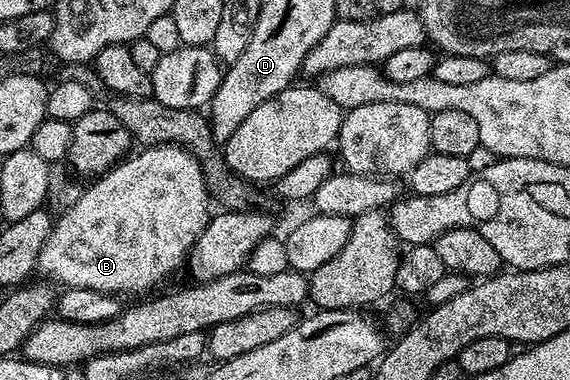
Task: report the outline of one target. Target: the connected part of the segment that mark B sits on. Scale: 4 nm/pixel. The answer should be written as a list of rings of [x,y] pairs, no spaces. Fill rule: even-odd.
[[[165,143],[161,147],[146,147],[138,150],[136,153],[130,154],[121,160],[116,167],[106,171],[104,175],[92,180],[82,190],[79,201],[75,201],[75,205],[71,205],[71,209],[60,212],[59,218],[53,224],[53,232],[47,237],[47,241],[43,245],[43,249],[37,258],[36,270],[42,271],[46,280],[52,281],[57,285],[65,287],[82,287],[83,289],[95,289],[96,291],[106,291],[108,295],[120,296],[121,291],[126,291],[129,295],[140,296],[142,293],[149,293],[156,283],[161,283],[165,279],[165,275],[173,275],[177,270],[186,266],[189,258],[189,252],[196,245],[198,237],[201,236],[205,229],[205,224],[210,218],[211,196],[205,185],[205,172],[203,163],[198,156],[192,151],[186,151],[183,147],[176,147],[173,143]]]

